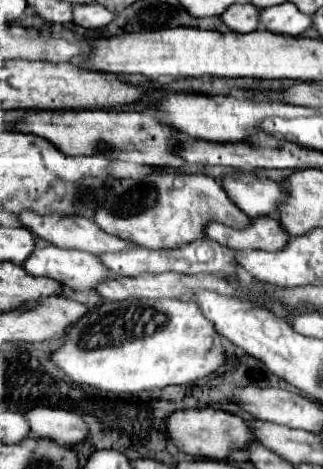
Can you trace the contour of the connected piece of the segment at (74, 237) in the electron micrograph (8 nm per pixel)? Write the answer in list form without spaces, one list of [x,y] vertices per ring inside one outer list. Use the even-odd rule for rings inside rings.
[[[22,210],[18,214],[18,220],[24,228],[28,228],[36,236],[40,236],[42,240],[46,240],[54,246],[60,246],[60,248],[74,248],[74,250],[84,250],[84,252],[92,252],[92,254],[102,254],[102,252],[120,252],[122,248],[132,248],[134,246],[128,240],[120,240],[116,236],[110,236],[110,234],[102,232],[92,220],[82,218],[82,216],[62,216],[62,214],[40,216],[34,210]]]

